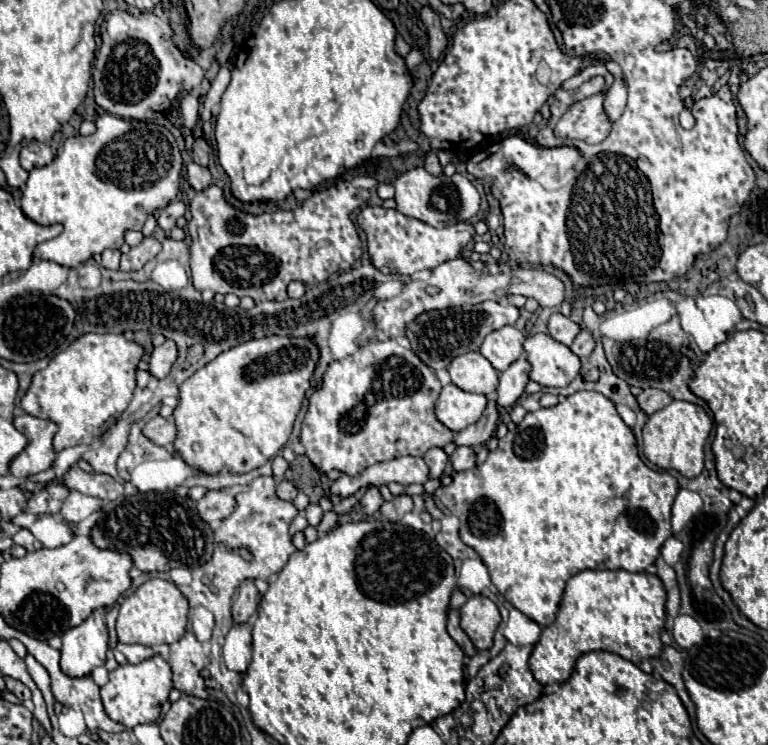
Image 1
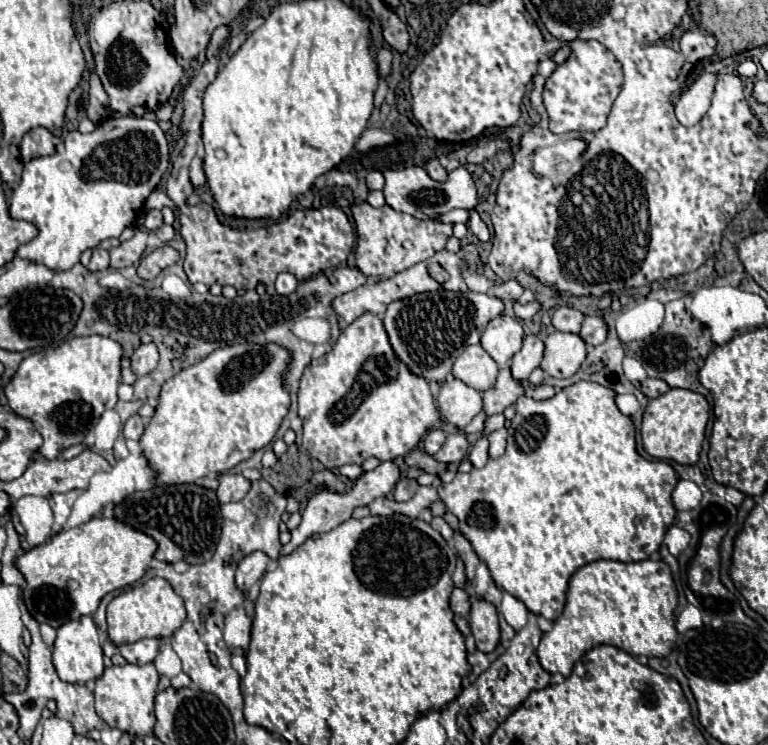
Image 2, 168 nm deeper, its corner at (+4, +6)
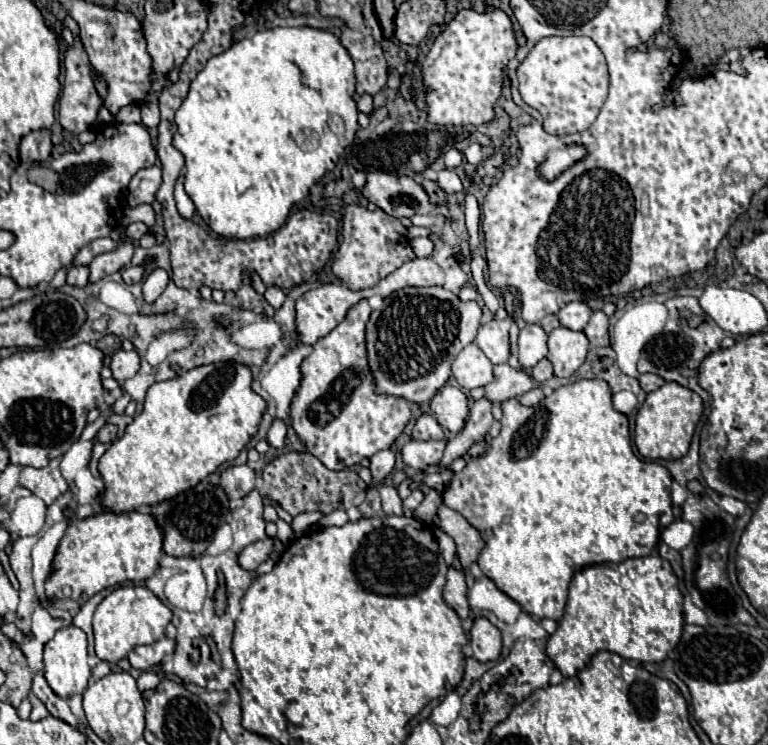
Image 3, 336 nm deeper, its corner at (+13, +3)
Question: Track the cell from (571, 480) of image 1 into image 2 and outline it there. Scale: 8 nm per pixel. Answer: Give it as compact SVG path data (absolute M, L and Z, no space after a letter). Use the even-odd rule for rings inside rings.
M578 381L578 383L558 391L552 399L546 399L546 401L534 401L532 397L526 397L526 395L520 397L516 401L516 415L508 427L506 453L498 459L488 459L488 463L482 469L472 469L470 473L456 473L452 483L442 483L438 487L440 499L444 501L448 511L452 511L460 521L458 531L472 543L476 555L488 565L496 587L512 593L516 599L520 599L528 607L530 613L542 615L548 621L554 621L556 617L560 617L564 603L566 603L568 579L578 567L598 561L598 559L614 559L614 561L622 561L622 563L644 561L654 551L658 551L658 547L662 545L664 533L676 519L676 509L674 509L672 497L670 497L672 489L678 483L676 471L664 461L648 461L638 455L636 439L634 439L634 425L632 425L630 417L626 417L618 411L614 397L616 397L616 393L612 393L612 389L596 385L592 381Z

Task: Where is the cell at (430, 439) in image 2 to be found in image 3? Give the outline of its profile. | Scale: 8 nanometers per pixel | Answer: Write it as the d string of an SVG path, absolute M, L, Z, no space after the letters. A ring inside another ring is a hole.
M421 414L413 426L415 440L445 440L445 430L437 424L433 414Z

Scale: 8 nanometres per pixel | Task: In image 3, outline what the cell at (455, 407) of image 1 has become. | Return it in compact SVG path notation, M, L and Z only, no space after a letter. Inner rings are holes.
M445 384L433 398L431 398L431 412L435 420L449 432L457 434L463 430L465 420L469 416L467 396L461 388Z

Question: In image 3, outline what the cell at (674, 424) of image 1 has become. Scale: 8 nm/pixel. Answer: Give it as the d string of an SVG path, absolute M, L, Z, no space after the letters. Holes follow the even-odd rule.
M665 382L661 388L653 390L647 394L643 406L637 412L637 422L635 422L635 446L637 450L651 460L663 458L663 460L673 460L673 458L683 458L689 450L695 424L699 422L703 414L703 400L699 394L693 390L675 384L675 382Z

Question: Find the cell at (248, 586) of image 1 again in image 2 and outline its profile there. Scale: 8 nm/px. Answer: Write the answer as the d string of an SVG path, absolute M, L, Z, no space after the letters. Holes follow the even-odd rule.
M252 553L248 557L244 557L236 569L236 587L242 593L250 593L250 587L260 581L260 577L264 575L264 571L268 569L270 559L264 553Z

